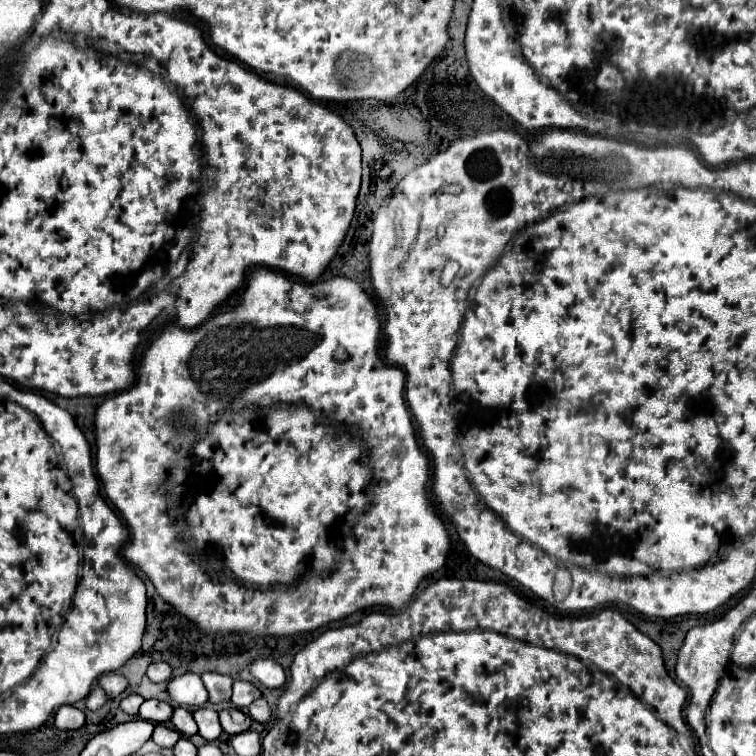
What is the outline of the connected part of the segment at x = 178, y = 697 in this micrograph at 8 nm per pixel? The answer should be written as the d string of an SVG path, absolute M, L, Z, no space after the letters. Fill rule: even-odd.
M185 673L179 677L173 677L167 685L169 697L187 709L203 707L207 703L207 689L197 673Z

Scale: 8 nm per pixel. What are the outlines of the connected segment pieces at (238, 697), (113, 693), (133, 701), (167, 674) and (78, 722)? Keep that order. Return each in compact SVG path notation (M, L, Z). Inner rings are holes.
M235 681L233 683L233 697L231 697L231 703L237 707L237 709L247 709L255 699L261 697L261 691L249 683L249 681Z
M107 673L99 677L99 685L103 687L103 691L107 693L107 697L117 697L125 691L127 687L127 679L119 673Z
M127 695L123 701L121 701L121 709L127 713L127 715L137 715L139 713L139 707L143 703L143 697L141 695Z
M151 663L149 669L147 669L147 675L153 683L163 683L163 681L169 681L171 679L171 667L167 663Z
M71 705L61 707L55 715L55 727L57 729L79 729L79 727L83 727L83 723L85 723L83 711L79 711Z

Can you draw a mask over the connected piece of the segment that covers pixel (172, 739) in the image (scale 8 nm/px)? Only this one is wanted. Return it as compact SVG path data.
M155 725L155 731L153 731L153 737L151 739L159 747L173 747L181 739L181 733L175 731L175 729L169 729L165 725Z

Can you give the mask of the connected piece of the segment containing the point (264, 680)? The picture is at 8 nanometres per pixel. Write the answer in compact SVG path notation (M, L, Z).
M253 659L249 663L251 675L265 687L283 687L285 685L285 673L283 667L273 659Z

